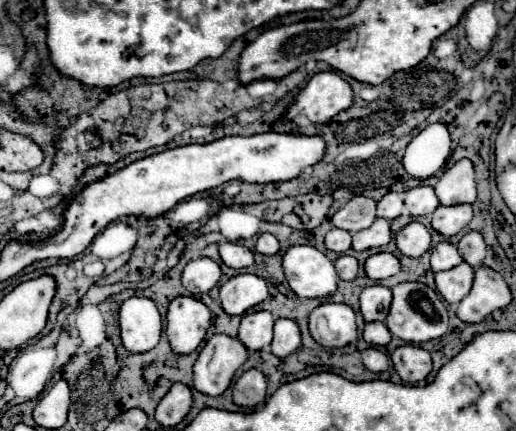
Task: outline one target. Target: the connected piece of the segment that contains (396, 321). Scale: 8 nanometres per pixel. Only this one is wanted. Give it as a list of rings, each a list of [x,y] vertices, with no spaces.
[[[400,283],[392,287],[392,307],[386,319],[386,327],[390,333],[406,343],[424,343],[436,337],[442,337],[448,329],[448,311],[436,291],[426,287],[424,283]]]

